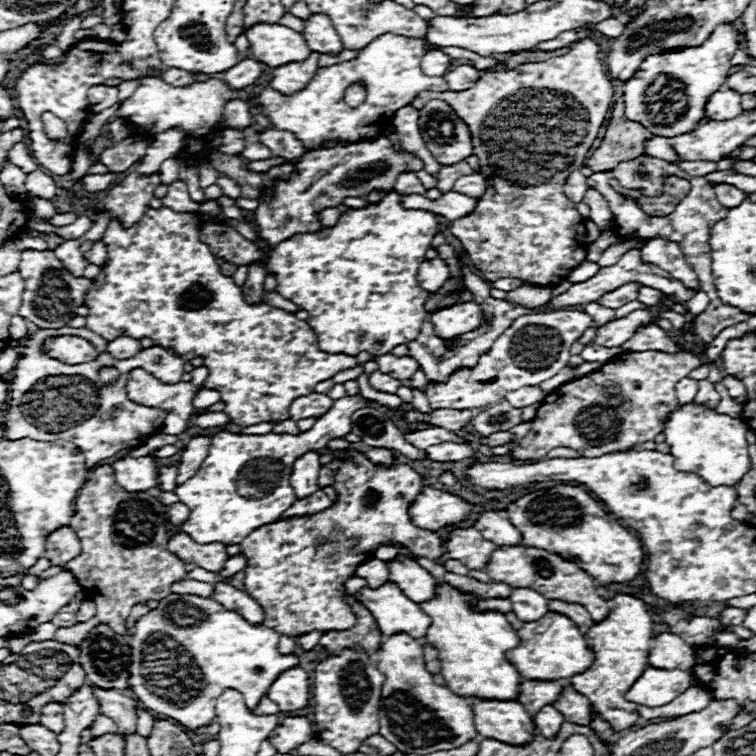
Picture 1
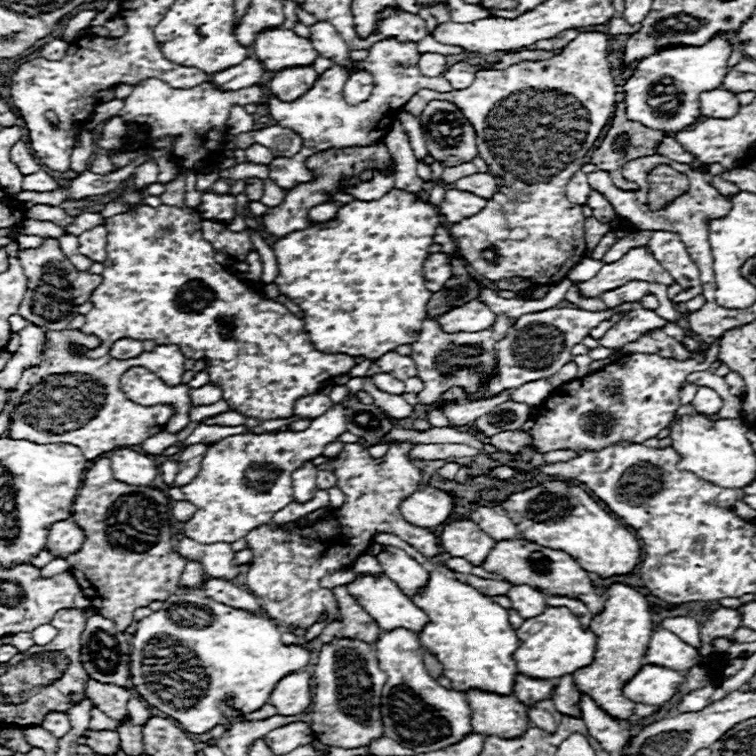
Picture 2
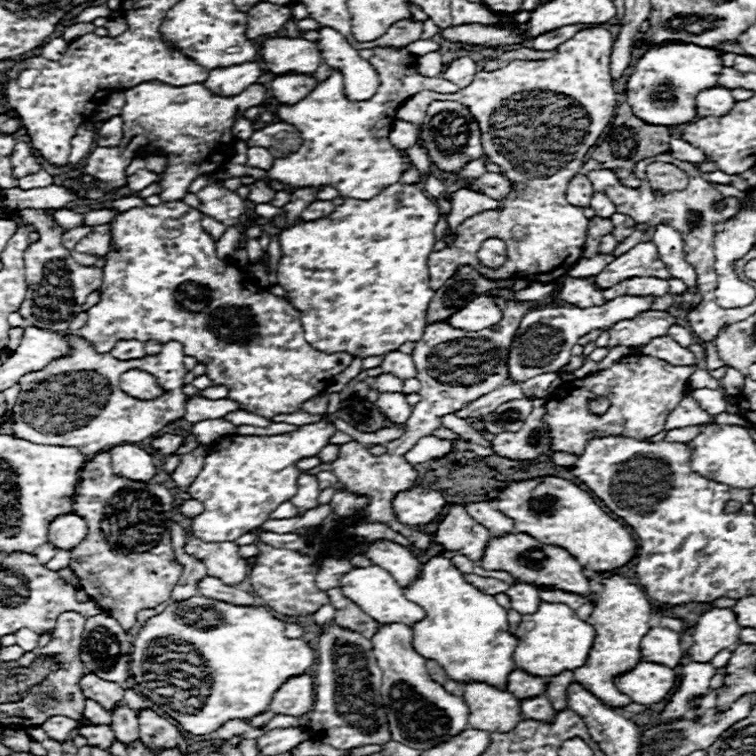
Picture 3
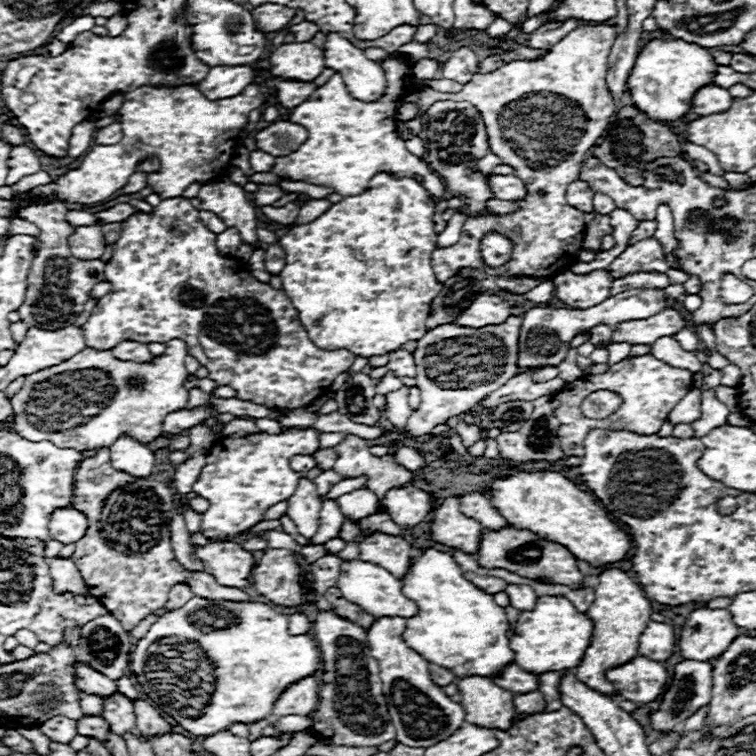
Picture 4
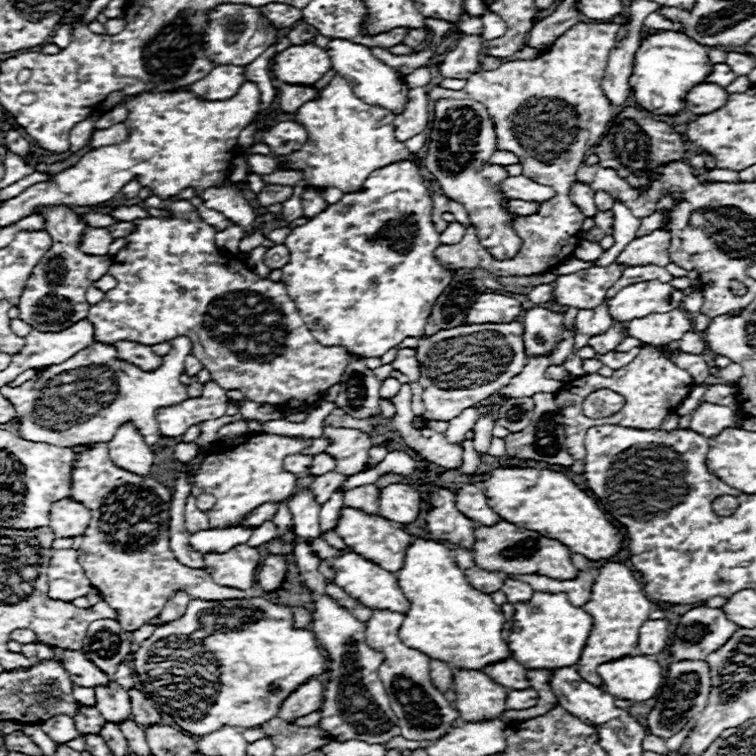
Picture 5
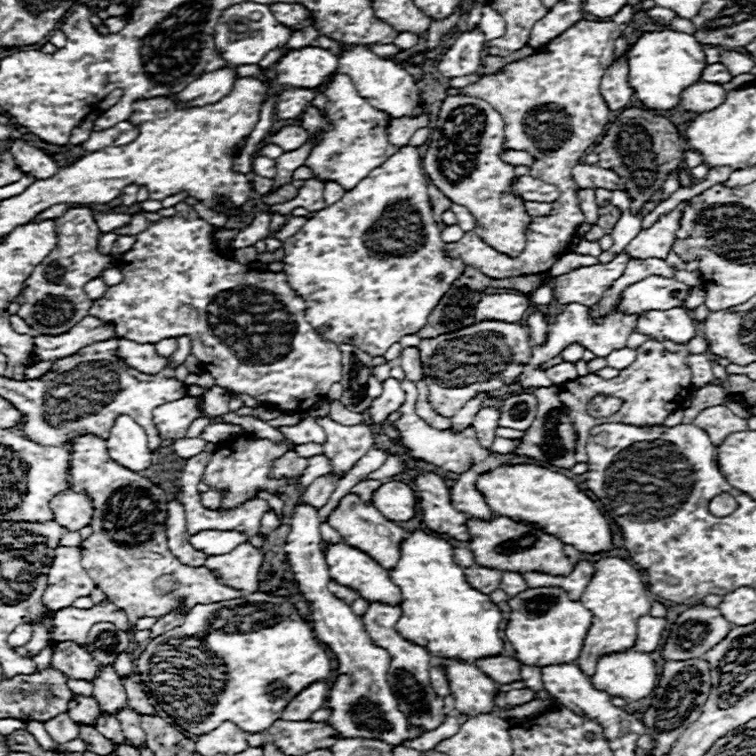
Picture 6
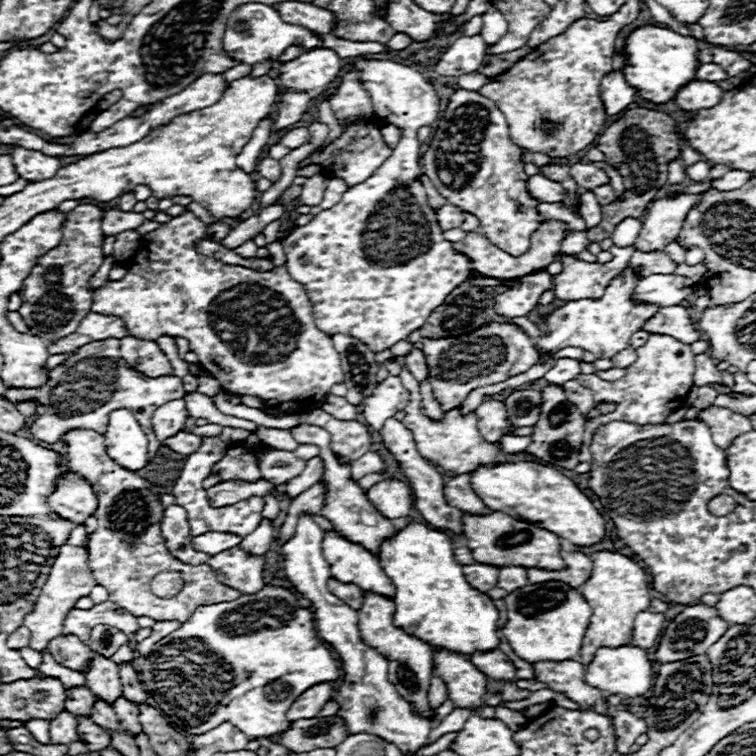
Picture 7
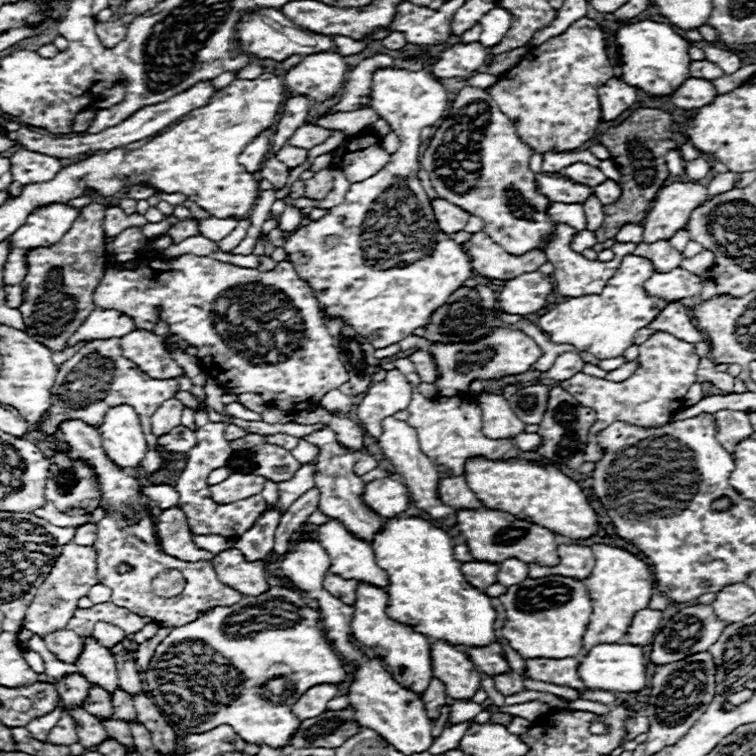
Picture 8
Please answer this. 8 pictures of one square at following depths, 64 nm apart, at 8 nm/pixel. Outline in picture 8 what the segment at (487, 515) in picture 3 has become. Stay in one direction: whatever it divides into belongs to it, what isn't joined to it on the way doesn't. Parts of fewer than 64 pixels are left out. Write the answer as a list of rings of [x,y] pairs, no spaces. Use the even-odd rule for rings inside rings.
[[[464,476],[442,478],[438,482],[438,496],[442,496],[442,502],[452,508],[482,508],[482,502],[468,488]]]

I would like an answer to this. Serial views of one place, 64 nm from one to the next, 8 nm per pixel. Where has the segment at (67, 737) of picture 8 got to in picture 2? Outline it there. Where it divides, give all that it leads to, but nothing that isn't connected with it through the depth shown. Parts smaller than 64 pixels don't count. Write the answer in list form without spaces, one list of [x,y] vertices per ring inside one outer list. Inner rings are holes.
[[[50,712],[50,714],[46,714],[42,728],[50,730],[50,734],[54,734],[56,738],[62,738],[62,734],[66,734],[70,730],[70,720],[64,712]]]

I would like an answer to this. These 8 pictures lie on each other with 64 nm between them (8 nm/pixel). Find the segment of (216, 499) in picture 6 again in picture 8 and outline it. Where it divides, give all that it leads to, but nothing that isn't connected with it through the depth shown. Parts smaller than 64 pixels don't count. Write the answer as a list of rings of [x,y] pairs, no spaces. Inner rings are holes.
[[[256,472],[254,474],[230,474],[224,482],[210,486],[210,492],[216,502],[226,504],[226,502],[236,502],[242,498],[260,494],[264,482],[266,478]]]

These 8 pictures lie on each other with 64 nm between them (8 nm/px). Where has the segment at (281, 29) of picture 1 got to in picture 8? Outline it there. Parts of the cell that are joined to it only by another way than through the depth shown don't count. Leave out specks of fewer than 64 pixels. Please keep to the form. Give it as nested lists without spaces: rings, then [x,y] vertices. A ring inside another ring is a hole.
[[[318,52],[304,56],[302,62],[284,76],[284,84],[294,92],[314,102],[330,100],[342,86],[348,74],[348,64],[340,54]]]

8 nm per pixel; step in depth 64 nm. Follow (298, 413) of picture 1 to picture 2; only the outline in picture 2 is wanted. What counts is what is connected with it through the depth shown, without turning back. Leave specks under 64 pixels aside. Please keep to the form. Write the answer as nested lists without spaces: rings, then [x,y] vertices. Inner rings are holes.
[[[312,394],[296,402],[294,416],[296,418],[316,418],[330,408],[332,408],[332,400],[326,394]]]

